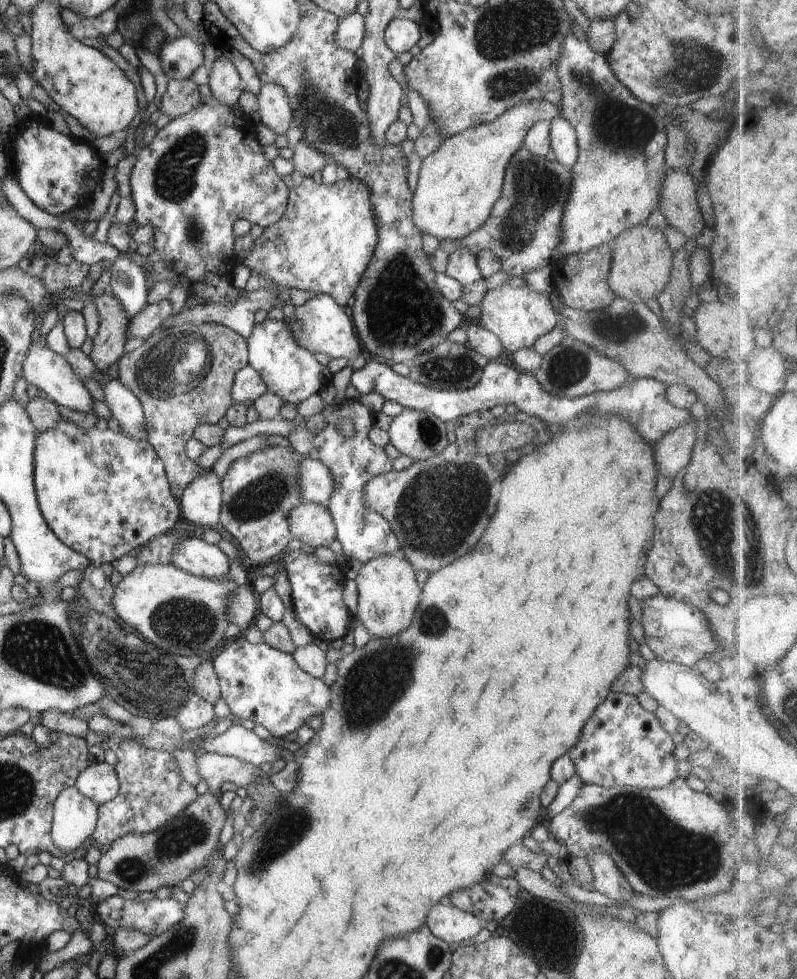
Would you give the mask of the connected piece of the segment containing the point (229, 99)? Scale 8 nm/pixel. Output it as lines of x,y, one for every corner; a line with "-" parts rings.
224,56
214,61
209,72
209,87
212,97
222,104
232,107
242,96
243,82
236,67

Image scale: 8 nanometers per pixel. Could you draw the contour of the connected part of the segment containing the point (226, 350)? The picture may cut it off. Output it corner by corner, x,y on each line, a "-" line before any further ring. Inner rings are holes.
186,323
169,329
153,330
140,347
122,355
115,364
118,366
118,380
141,402
149,434
147,440
164,463
172,494
178,500
199,474
210,471
210,468
204,468
198,461
188,458
184,453
186,442
193,437
199,424
216,425
225,416
233,403
231,390
235,374
249,364
248,353
247,340
231,328
212,323

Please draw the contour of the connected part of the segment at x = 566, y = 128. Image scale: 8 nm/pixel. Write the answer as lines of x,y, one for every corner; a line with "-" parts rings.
554,117
550,122
550,146
556,154
555,160
570,170
579,155
576,128
562,117

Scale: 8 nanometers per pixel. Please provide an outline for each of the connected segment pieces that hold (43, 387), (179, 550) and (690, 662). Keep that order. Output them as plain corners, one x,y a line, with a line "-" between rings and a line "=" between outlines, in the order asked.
40,341
31,345
28,354
25,356
23,377
29,385
39,388
48,400
58,406
66,406
66,408
76,410
76,412
95,415
95,399
90,395
86,386
80,382
80,377
72,370
72,367
63,356
56,354
50,347
43,346
=
187,536
173,550
171,564
176,568
207,579
228,580
230,562
218,545
=
660,592
640,604
644,609
640,622
645,632
645,643
648,644
650,650
654,651
658,659
693,667
707,654
713,653
716,658
719,656
721,649
713,637
707,618
699,608
664,596
664,593

